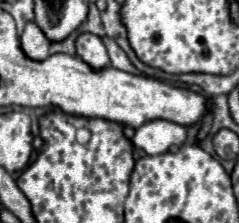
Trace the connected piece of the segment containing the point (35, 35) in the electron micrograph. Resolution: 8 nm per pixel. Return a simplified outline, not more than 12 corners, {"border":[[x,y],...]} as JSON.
{"border":[[36,22],[20,36],[24,54],[32,60],[46,60],[50,42]]}

